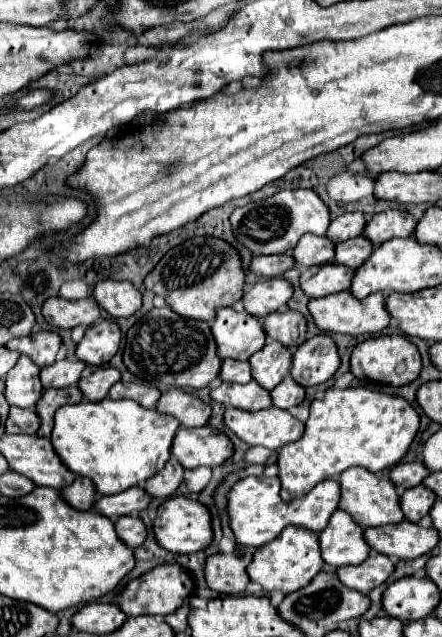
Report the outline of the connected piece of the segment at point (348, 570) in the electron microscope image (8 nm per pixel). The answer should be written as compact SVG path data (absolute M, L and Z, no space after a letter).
M373 552L365 562L357 564L357 566L337 568L339 580L345 586L355 588L363 594L367 594L369 590L381 586L393 572L395 572L395 564L391 562L391 558L383 556L379 552Z

